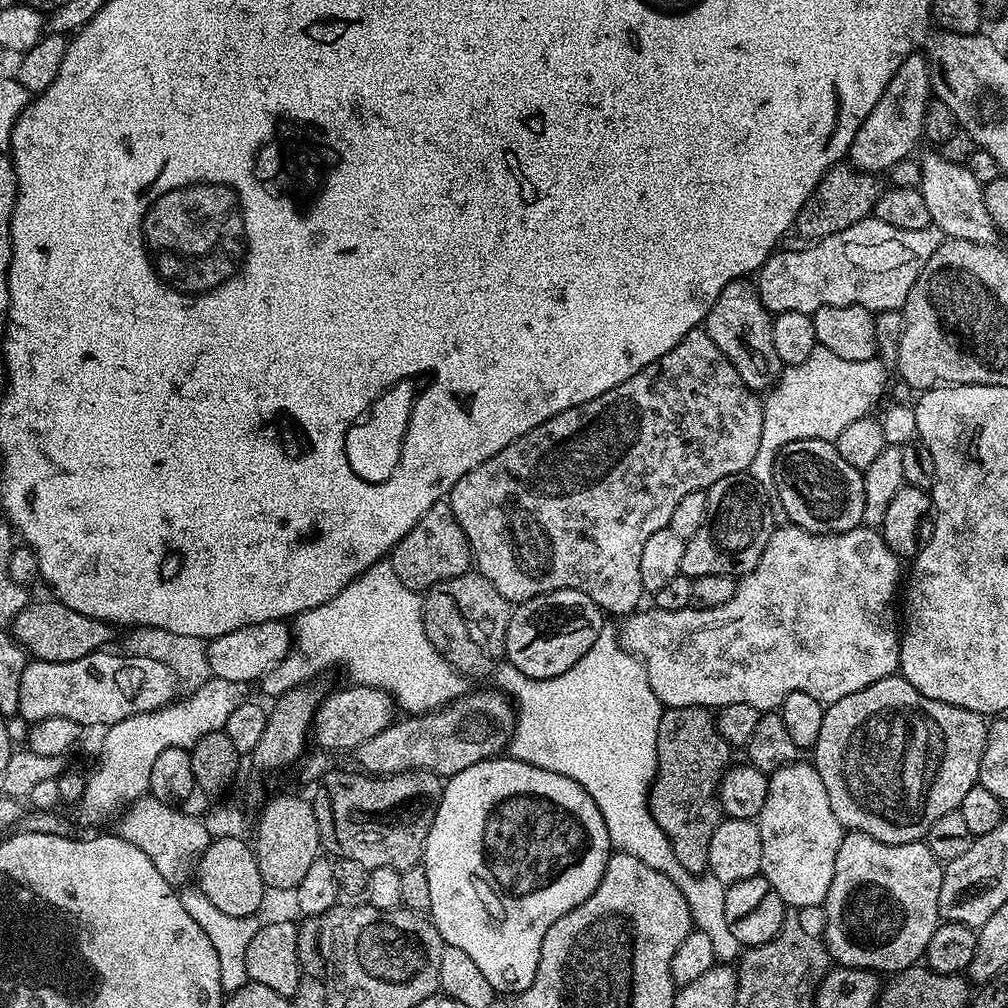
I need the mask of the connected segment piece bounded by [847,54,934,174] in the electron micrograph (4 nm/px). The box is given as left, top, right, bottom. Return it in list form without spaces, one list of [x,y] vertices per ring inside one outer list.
[[[920,54],[907,56],[898,66],[894,78],[886,86],[878,106],[866,114],[854,134],[854,142],[848,147],[847,159],[852,167],[860,172],[873,174],[887,173],[902,158],[913,155],[917,150],[916,143],[924,136],[926,110],[934,96],[934,76],[930,64]]]

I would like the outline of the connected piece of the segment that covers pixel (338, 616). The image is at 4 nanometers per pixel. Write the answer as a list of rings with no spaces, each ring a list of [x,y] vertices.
[[[381,562],[370,566],[354,582],[350,582],[341,592],[334,594],[330,602],[322,602],[322,606],[314,606],[314,610],[306,610],[295,617],[292,628],[292,648],[274,670],[264,676],[262,687],[271,698],[279,698],[285,692],[313,683],[315,676],[328,672],[331,668],[341,668],[349,676],[353,685],[376,687],[385,691],[395,700],[395,707],[404,714],[434,712],[452,703],[458,696],[469,691],[470,685],[466,677],[457,670],[430,642],[424,625],[424,601],[421,593],[410,590],[402,578],[394,574],[391,563]]]

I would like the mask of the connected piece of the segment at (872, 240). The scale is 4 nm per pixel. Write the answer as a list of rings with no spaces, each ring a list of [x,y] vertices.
[[[875,218],[859,220],[854,222],[854,226],[846,226],[846,230],[838,230],[838,234],[822,238],[822,242],[806,250],[773,252],[755,277],[756,293],[773,314],[798,310],[811,316],[822,310],[822,306],[862,306],[874,314],[898,312],[907,302],[914,282],[918,282],[918,274],[922,274],[926,262],[930,262],[934,250],[938,250],[945,239],[944,231],[935,226],[922,230],[898,230],[898,226],[886,226],[886,222]]]

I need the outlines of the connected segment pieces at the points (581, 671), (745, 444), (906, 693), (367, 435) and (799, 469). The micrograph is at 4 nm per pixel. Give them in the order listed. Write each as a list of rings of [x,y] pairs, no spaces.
[[[605,630],[600,633],[598,642],[594,642],[594,646],[590,646],[590,650],[586,650],[586,654],[582,654],[582,658],[578,658],[566,674],[539,680],[522,674],[522,670],[505,662],[496,669],[495,680],[495,687],[514,701],[516,710],[516,729],[512,731],[510,741],[511,759],[569,776],[581,784],[586,794],[594,798],[594,806],[602,810],[613,849],[634,854],[634,858],[646,862],[646,866],[654,866],[654,870],[669,876],[678,890],[682,890],[690,906],[692,923],[706,934],[717,961],[735,961],[741,955],[742,946],[726,922],[726,886],[711,874],[687,872],[678,862],[662,826],[654,822],[652,811],[648,808],[648,790],[656,776],[656,743],[662,705],[650,686],[644,661],[620,643],[615,631]]]
[[[703,327],[695,328],[690,330],[690,334],[686,334],[686,338],[682,338],[682,342],[678,342],[678,346],[674,346],[674,350],[662,354],[662,358],[650,362],[650,366],[646,366],[638,374],[626,378],[626,382],[614,386],[614,390],[606,390],[606,394],[598,394],[598,398],[590,398],[590,402],[582,402],[578,406],[570,406],[570,410],[562,410],[562,414],[554,414],[546,422],[534,426],[534,430],[522,434],[522,438],[510,442],[510,446],[506,446],[506,450],[498,450],[498,454],[494,454],[494,458],[486,458],[486,462],[482,462],[482,466],[474,466],[474,470],[470,470],[470,474],[462,474],[462,478],[458,478],[458,482],[454,482],[451,492],[446,497],[446,503],[454,510],[454,518],[458,518],[458,526],[462,526],[462,530],[470,542],[475,571],[486,577],[490,586],[494,586],[494,590],[498,590],[498,594],[502,594],[502,598],[506,598],[513,605],[518,605],[523,604],[526,600],[533,600],[535,596],[544,596],[547,592],[554,590],[582,590],[582,594],[590,597],[605,613],[613,612],[614,615],[620,616],[619,618],[624,618],[637,611],[641,607],[640,599],[645,599],[646,596],[642,586],[641,563],[642,549],[646,547],[647,540],[654,534],[658,534],[658,530],[668,527],[670,514],[674,514],[678,502],[682,502],[682,498],[686,498],[686,494],[707,490],[711,484],[718,482],[718,478],[726,478],[735,472],[747,473],[751,469],[754,454],[758,454],[762,442],[763,417],[764,406],[761,397],[748,388],[746,382],[742,382],[742,378],[738,378],[738,370],[734,370],[730,358],[726,358],[726,354],[722,354],[722,350],[718,350],[718,346],[714,346],[714,338],[710,338],[710,334],[704,331]]]
[[[893,674],[858,690],[858,694],[846,694],[846,698],[838,698],[833,704],[827,705],[822,718],[822,731],[818,733],[818,742],[815,748],[811,749],[810,756],[818,770],[818,778],[822,778],[822,786],[826,786],[830,810],[834,810],[834,818],[838,818],[841,828],[848,832],[861,832],[887,844],[915,844],[927,837],[930,826],[934,826],[934,822],[938,822],[942,814],[957,811],[962,798],[966,798],[966,793],[979,781],[982,750],[986,746],[987,733],[988,724],[985,717],[965,708],[938,702],[934,698],[926,698],[926,694],[914,690],[914,686],[910,686],[904,676]]]
[[[413,379],[400,380],[388,388],[347,432],[344,443],[347,461],[350,462],[354,474],[363,481],[381,484],[397,473],[395,470],[399,462],[401,465],[404,456],[404,438],[409,426],[409,414],[415,409],[418,398],[418,388],[414,385]]]
[[[799,440],[782,446],[772,467],[776,483],[774,491],[786,510],[788,520],[802,530],[825,536],[831,532],[845,532],[864,523],[863,471],[838,454],[835,443],[827,440]]]

